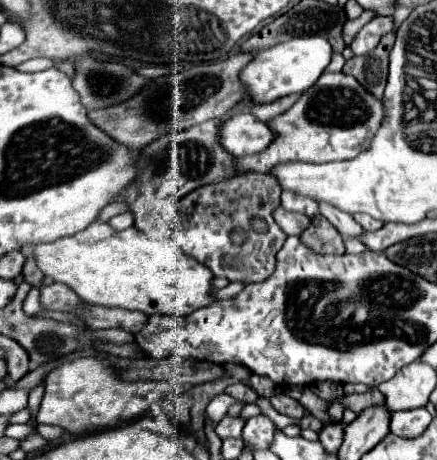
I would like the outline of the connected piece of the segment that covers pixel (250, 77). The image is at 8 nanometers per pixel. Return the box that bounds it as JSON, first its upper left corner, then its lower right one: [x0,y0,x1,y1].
[240,37,332,103]

